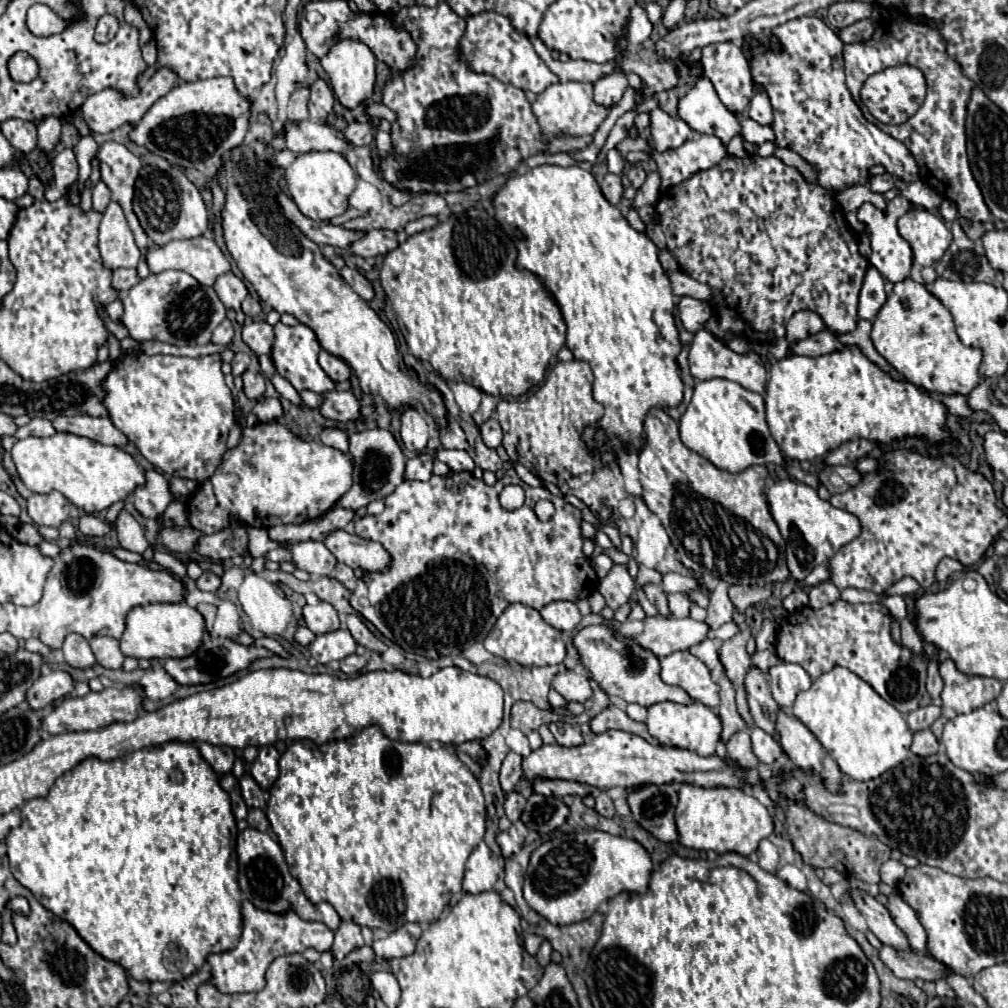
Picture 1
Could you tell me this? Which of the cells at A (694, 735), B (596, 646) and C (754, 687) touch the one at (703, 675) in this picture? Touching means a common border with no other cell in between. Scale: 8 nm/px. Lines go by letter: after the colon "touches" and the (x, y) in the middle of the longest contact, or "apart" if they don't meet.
A: touches (704, 704)
B: touches (672, 684)
C: apart

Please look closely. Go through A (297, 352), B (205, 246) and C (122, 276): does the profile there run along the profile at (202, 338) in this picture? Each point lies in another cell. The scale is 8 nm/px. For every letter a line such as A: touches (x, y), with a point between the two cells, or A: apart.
A: apart
B: touches (187, 274)
C: touches (130, 288)

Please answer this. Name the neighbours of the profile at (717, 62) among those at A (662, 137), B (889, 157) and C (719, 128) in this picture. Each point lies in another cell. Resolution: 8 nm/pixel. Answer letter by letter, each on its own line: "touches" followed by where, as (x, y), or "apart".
A: apart
B: touches (748, 62)
C: touches (718, 96)

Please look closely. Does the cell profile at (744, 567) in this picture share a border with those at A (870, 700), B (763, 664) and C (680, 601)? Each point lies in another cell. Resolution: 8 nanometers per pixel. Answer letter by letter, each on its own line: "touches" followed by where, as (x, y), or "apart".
A: apart
B: apart
C: apart

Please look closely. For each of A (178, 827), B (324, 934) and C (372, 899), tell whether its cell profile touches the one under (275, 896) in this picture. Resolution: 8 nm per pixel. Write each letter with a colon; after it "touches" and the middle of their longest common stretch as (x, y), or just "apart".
A: touches (237, 866)
B: touches (269, 911)
C: touches (299, 881)

